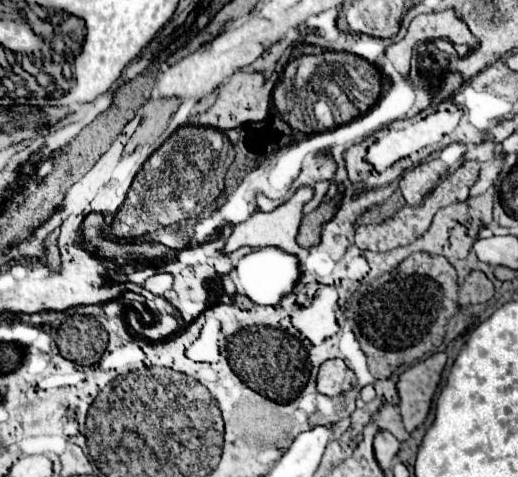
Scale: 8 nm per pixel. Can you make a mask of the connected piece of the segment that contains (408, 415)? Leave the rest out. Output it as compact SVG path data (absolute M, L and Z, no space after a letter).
M434 353L426 361L420 361L400 375L400 413L408 433L418 429L426 421L432 407L432 397L442 379L444 365L446 353Z

